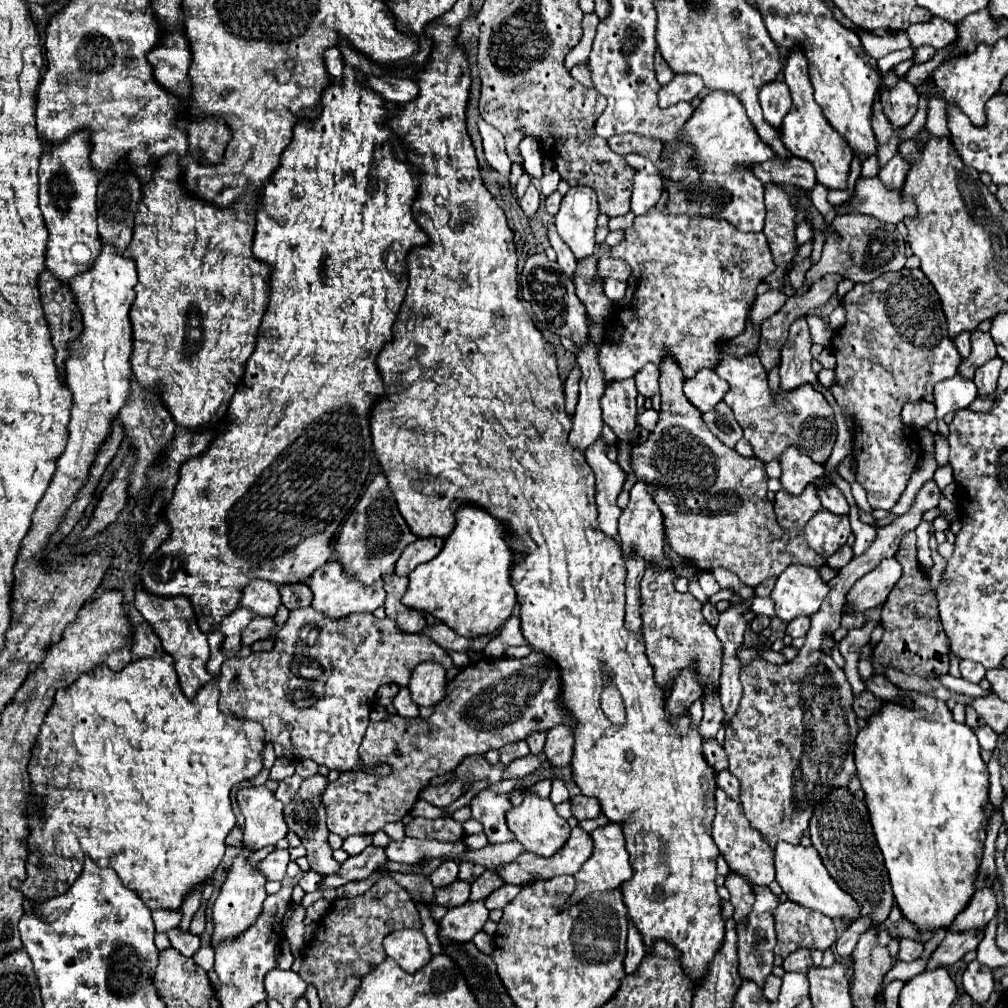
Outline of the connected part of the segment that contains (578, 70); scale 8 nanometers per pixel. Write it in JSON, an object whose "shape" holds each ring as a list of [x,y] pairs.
{"shape":[[[580,64],[580,66],[574,66],[572,68],[572,78],[576,78],[582,86],[592,86],[592,80],[590,80],[590,70],[586,64]]]}

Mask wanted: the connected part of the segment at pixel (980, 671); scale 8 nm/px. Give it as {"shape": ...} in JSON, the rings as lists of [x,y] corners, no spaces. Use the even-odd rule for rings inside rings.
{"shape":[[[960,660],[960,672],[962,672],[962,678],[976,684],[976,682],[980,682],[984,678],[986,668],[980,666],[978,662],[972,662],[972,660]]]}

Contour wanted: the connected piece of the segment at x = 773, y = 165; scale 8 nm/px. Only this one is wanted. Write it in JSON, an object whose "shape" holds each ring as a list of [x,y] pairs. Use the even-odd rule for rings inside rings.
{"shape":[[[792,156],[786,164],[778,158],[766,160],[760,166],[754,166],[754,174],[764,184],[792,184],[804,190],[812,190],[816,186],[816,174],[808,160]]]}

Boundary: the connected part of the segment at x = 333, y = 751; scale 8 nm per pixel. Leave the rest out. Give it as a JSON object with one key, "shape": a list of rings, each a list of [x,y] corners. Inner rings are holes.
{"shape":[[[308,606],[290,612],[270,652],[252,652],[246,658],[230,658],[222,664],[220,710],[224,714],[238,714],[246,720],[258,720],[266,730],[264,740],[274,746],[276,756],[314,760],[330,770],[352,772],[362,766],[358,746],[366,734],[378,686],[408,686],[412,668],[428,660],[440,662],[444,670],[454,666],[448,652],[434,640],[424,634],[404,634],[396,630],[396,622],[390,618],[378,620],[374,614],[350,614],[340,620],[330,620]]]}

